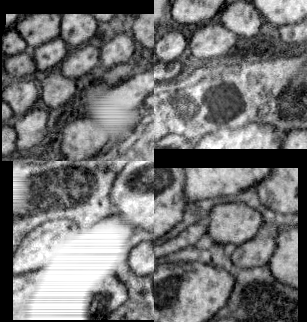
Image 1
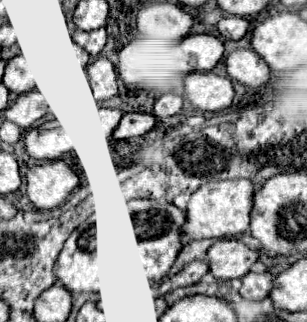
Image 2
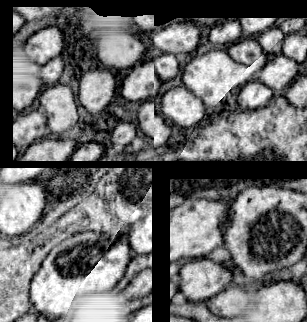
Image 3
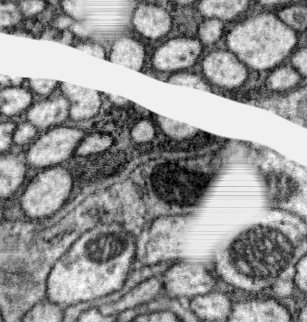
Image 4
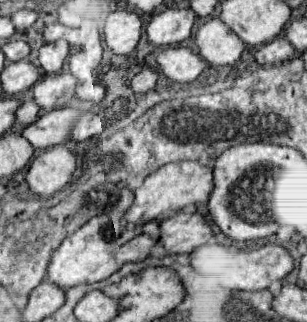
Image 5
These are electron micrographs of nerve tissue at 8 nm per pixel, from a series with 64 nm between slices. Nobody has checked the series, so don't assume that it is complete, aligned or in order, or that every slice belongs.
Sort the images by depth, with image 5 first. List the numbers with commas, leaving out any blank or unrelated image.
5, 4, 3, 2, 1

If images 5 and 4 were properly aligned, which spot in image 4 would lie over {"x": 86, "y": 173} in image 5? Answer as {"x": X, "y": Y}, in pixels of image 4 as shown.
{"x": 78, "y": 193}

